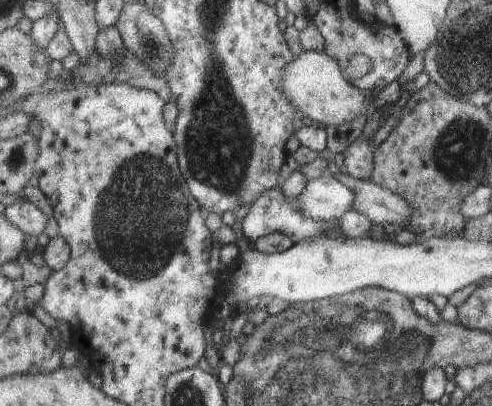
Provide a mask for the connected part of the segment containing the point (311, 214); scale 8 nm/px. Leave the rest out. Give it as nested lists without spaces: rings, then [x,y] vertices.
[[[326,172],[321,178],[309,181],[298,199],[299,209],[305,217],[317,221],[339,220],[347,211],[353,210],[355,191]]]

